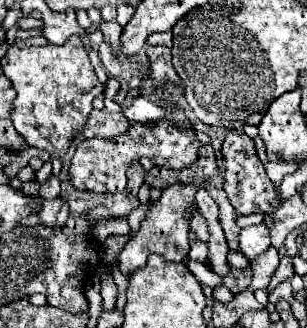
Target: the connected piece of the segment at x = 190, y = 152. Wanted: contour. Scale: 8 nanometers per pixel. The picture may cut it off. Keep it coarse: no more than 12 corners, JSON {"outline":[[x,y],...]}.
{"outline":[[182,107],[114,139],[80,141],[68,169],[80,191],[118,193],[150,159],[180,170],[200,141]]}

